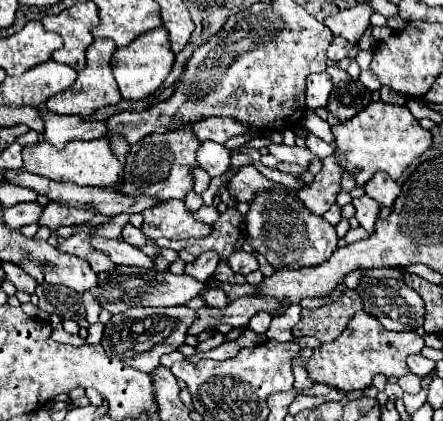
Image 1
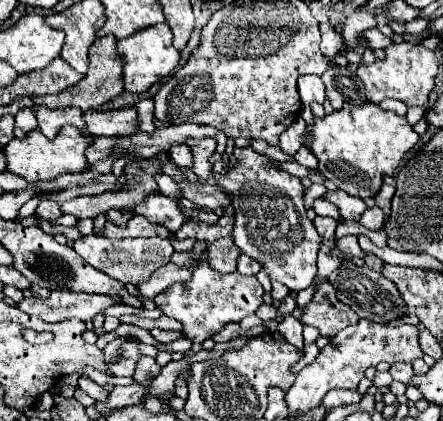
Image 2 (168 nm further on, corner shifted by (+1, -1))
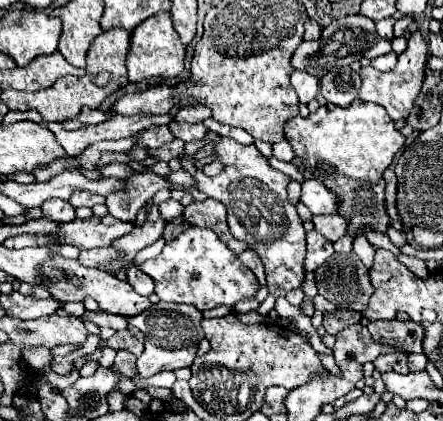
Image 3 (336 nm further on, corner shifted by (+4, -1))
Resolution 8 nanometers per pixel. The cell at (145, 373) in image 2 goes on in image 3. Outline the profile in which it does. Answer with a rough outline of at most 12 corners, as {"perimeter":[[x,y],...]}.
{"perimeter":[[117,350],[115,370],[127,378],[137,374],[137,358]]}

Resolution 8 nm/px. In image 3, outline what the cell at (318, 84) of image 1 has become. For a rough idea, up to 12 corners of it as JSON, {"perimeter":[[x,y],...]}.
{"perimeter":[[295,70],[291,86],[301,104],[311,102],[319,92],[317,78]]}

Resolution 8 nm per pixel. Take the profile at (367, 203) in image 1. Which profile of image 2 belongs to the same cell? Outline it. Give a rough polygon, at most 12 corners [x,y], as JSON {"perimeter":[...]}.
{"perimeter":[[328,192],[332,204],[338,206],[344,220],[362,218],[368,208],[356,196],[342,192]]}

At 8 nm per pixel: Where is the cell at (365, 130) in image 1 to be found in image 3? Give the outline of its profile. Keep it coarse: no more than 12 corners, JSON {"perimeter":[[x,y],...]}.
{"perimeter":[[325,104],[283,132],[349,236],[387,232],[379,176],[405,136],[379,104]]}

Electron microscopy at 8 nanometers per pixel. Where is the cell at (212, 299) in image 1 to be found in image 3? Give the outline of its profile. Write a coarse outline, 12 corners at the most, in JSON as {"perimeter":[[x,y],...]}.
{"perimeter":[[189,226],[137,264],[155,294],[233,308],[259,282],[213,230]]}

